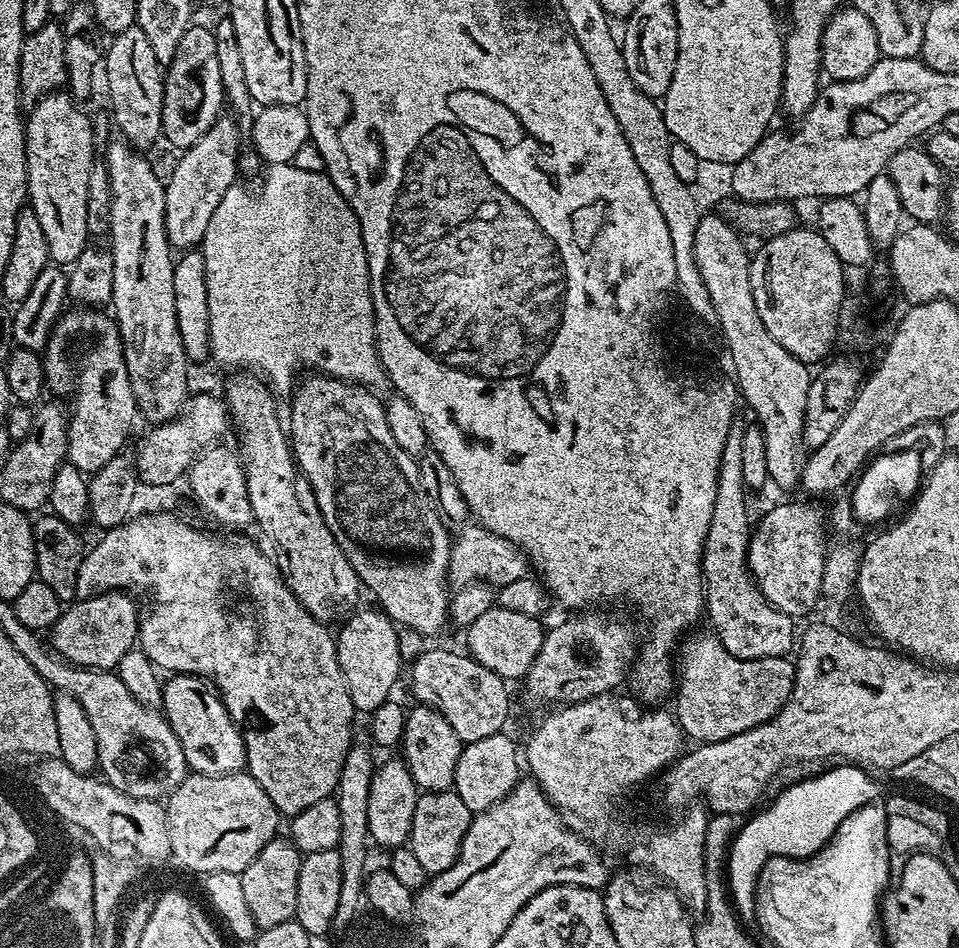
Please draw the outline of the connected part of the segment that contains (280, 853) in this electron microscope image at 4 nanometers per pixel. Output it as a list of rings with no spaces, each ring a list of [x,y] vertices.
[[[277,838],[262,846],[262,854],[258,854],[258,858],[254,858],[254,862],[250,862],[250,866],[240,873],[242,890],[246,893],[246,906],[250,906],[250,914],[254,917],[257,929],[282,926],[282,922],[295,917],[301,859],[302,853],[291,839]]]

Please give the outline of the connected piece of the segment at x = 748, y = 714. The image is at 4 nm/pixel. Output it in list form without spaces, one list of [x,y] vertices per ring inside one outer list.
[[[712,634],[687,635],[676,654],[676,708],[674,715],[685,737],[699,744],[725,741],[770,721],[789,700],[796,676],[795,663],[786,656],[740,659],[727,652]]]

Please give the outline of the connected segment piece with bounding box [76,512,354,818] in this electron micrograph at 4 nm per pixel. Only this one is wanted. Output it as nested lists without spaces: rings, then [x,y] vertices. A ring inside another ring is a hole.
[[[148,512],[145,516],[133,515],[116,528],[107,529],[101,535],[104,537],[93,548],[91,546],[83,553],[83,560],[77,566],[76,595],[82,600],[90,599],[91,596],[102,595],[104,592],[131,589],[131,584],[136,588],[152,588],[152,601],[148,604],[148,613],[144,612],[139,617],[138,648],[152,660],[157,669],[165,668],[165,673],[195,674],[211,681],[220,701],[226,706],[230,718],[240,727],[242,742],[246,746],[247,772],[254,778],[254,782],[258,782],[258,786],[262,786],[262,790],[266,790],[266,795],[270,797],[270,802],[274,802],[281,817],[291,818],[306,810],[306,806],[314,806],[314,802],[329,799],[337,791],[343,763],[349,748],[354,743],[352,737],[354,709],[350,702],[350,690],[346,690],[346,678],[338,666],[335,635],[331,631],[328,633],[329,625],[325,621],[314,619],[302,606],[302,602],[298,602],[298,598],[288,589],[288,583],[281,576],[275,559],[267,551],[264,553],[254,541],[247,540],[244,534],[220,535],[224,536],[215,536],[212,532],[199,532],[194,525],[187,524],[186,521],[179,520],[168,512]],[[224,580],[240,580],[240,588],[244,591],[245,598],[252,603],[252,608],[256,611],[256,624],[252,620],[235,620],[228,613],[232,592]]]

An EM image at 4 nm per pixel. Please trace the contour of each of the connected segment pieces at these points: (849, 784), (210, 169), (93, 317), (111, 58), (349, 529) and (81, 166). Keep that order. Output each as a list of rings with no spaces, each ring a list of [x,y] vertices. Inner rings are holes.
[[[853,764],[837,766],[788,785],[733,835],[727,852],[726,886],[735,912],[745,925],[755,923],[757,876],[770,856],[812,856],[828,843],[846,817],[877,797],[876,786],[865,769]]]
[[[221,115],[219,120],[194,142],[194,146],[183,149],[180,161],[166,176],[164,186],[164,234],[168,239],[168,247],[173,250],[192,250],[203,245],[206,226],[214,210],[218,210],[218,202],[222,202],[222,194],[230,190],[238,177],[238,153],[242,133],[239,124],[231,115]]]
[[[72,306],[61,315],[48,336],[48,344],[42,349],[44,379],[47,387],[60,396],[72,396],[72,412],[68,416],[67,463],[83,474],[97,472],[106,462],[121,455],[124,443],[132,432],[132,423],[138,420],[134,390],[130,386],[130,374],[124,361],[124,344],[115,319],[107,311],[87,306]]]
[[[137,24],[117,33],[107,50],[104,52],[102,70],[106,72],[106,86],[108,88],[108,100],[110,107],[110,118],[113,125],[122,132],[121,137],[135,148],[150,145],[156,138],[161,137],[161,102],[164,97],[164,81],[162,70],[152,50],[152,45],[144,32]]]
[[[308,374],[305,376],[308,377],[304,380],[304,388],[297,387],[291,393],[292,409],[288,412],[288,420],[286,416],[286,432],[290,437],[292,454],[296,457],[296,467],[310,482],[310,486],[314,490],[314,498],[318,502],[318,510],[322,510],[322,518],[326,522],[326,526],[330,526],[330,534],[334,534],[342,554],[346,554],[346,558],[354,566],[361,585],[367,591],[369,588],[376,595],[376,600],[380,603],[377,604],[379,611],[384,612],[392,619],[393,624],[401,629],[409,628],[410,631],[417,632],[420,636],[438,635],[443,630],[444,624],[449,623],[450,592],[449,589],[444,589],[444,584],[446,585],[448,580],[448,558],[452,552],[453,543],[450,541],[450,532],[448,536],[447,530],[449,531],[449,529],[446,527],[445,521],[430,502],[426,490],[422,490],[422,478],[418,478],[417,457],[406,454],[406,450],[402,450],[402,446],[398,446],[398,442],[394,442],[394,438],[390,434],[390,425],[386,422],[385,401],[379,400],[375,391],[359,384],[340,380],[337,376],[327,374]]]
[[[57,90],[31,107],[25,117],[24,150],[26,152],[28,202],[31,211],[38,218],[46,238],[49,259],[60,266],[70,266],[82,250],[88,246],[90,237],[86,226],[87,183],[90,170],[96,163],[91,117],[84,114],[77,101],[64,90]]]

